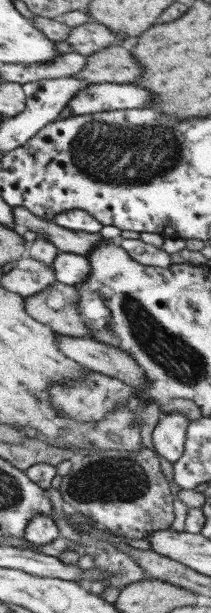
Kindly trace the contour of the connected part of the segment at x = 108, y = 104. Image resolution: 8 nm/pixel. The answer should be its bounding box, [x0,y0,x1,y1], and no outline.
[67,83,150,115]

